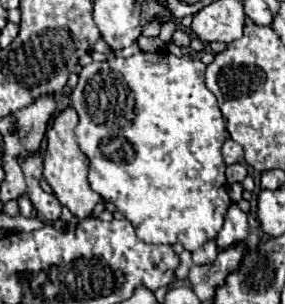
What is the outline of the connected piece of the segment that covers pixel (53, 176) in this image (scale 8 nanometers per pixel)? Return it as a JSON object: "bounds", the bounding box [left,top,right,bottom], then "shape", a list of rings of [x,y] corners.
{"bounds":[43,107,101,219],"shape":[[[67,107],[53,117],[51,127],[47,129],[47,149],[43,153],[43,177],[53,187],[61,205],[69,207],[69,211],[77,219],[85,219],[91,215],[93,207],[101,201],[101,197],[95,191],[91,191],[87,183],[89,159],[85,157],[85,153],[79,149],[75,141],[75,133],[73,133],[75,125],[77,125],[77,113],[73,107]]]}

